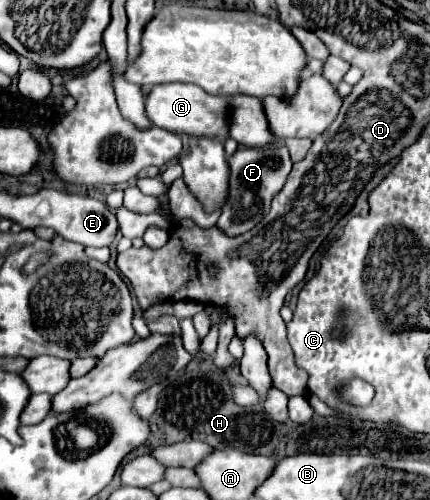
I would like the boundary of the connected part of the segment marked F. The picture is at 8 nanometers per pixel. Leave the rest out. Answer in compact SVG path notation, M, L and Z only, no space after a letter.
M283 144L275 146L261 146L261 148L239 148L229 160L231 176L229 176L229 194L223 204L221 218L217 220L217 226L225 234L243 234L259 224L265 210L271 206L271 198L277 194L277 190L283 188L285 178L291 172L291 158L289 150Z

